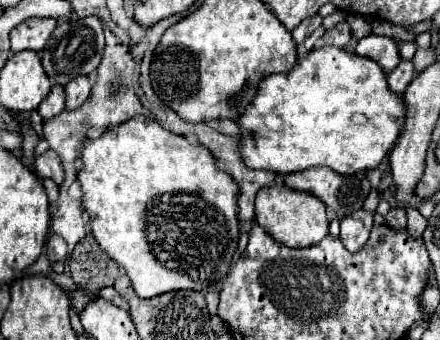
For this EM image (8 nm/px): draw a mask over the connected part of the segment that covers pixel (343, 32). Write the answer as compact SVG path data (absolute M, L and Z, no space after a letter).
M342 21L342 23L338 23L336 27L332 27L332 29L328 29L328 31L324 33L324 37L322 37L322 39L318 39L316 47L324 47L324 45L350 47L350 45L352 45L352 39L354 39L352 29L348 27L348 23L346 23L346 21Z

